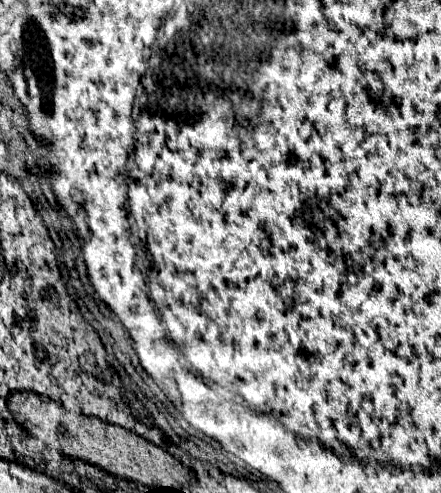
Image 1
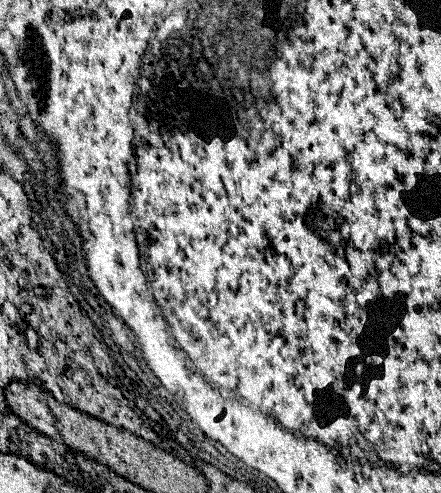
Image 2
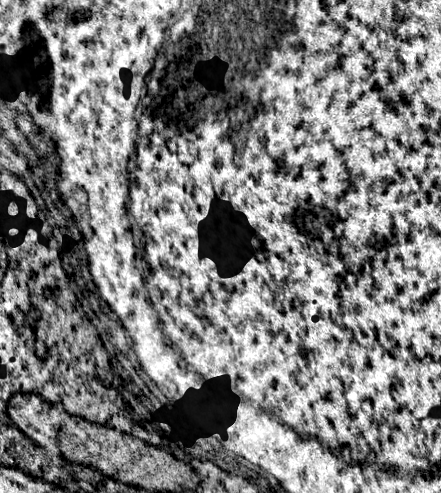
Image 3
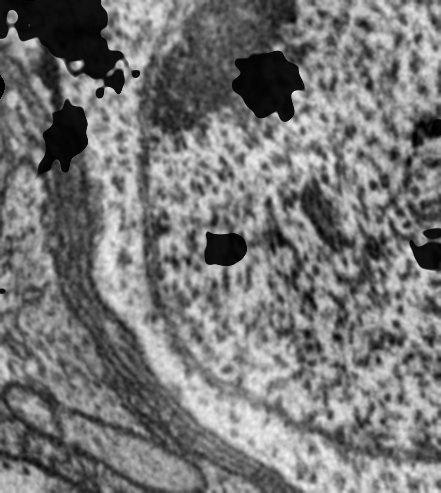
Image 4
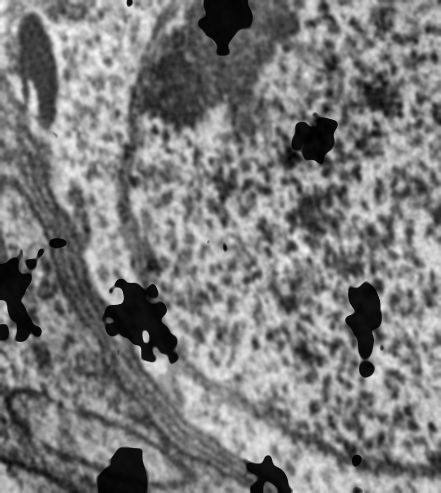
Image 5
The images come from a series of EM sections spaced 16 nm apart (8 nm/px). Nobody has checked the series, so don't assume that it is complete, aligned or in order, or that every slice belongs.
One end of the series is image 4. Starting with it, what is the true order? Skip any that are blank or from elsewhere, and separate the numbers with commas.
4, 2, 3, 1, 5

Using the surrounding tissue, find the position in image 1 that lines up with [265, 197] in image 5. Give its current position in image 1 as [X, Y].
[265, 197]

